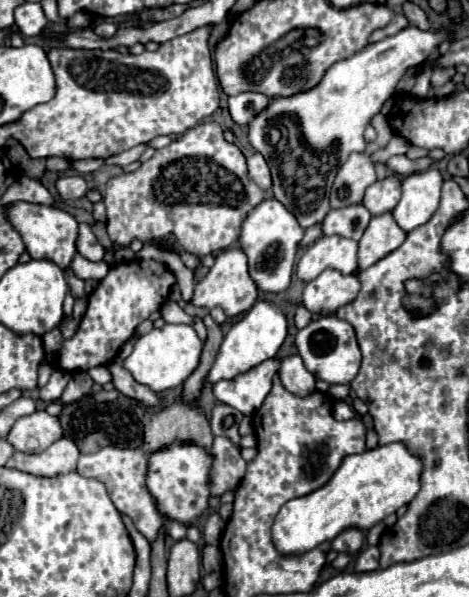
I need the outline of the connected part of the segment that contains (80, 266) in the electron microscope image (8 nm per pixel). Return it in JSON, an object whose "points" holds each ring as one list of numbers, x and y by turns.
{"points":[[77,255,75,259,73,259,73,263,71,263,71,269,73,269,73,273,79,277,79,279,83,279,83,281,87,281,89,279,99,281,103,278,96,278,99,273,99,265,93,265,93,263,87,264,87,259,83,257,83,255]]}

